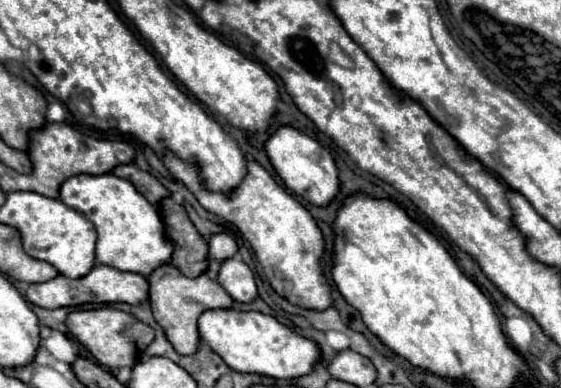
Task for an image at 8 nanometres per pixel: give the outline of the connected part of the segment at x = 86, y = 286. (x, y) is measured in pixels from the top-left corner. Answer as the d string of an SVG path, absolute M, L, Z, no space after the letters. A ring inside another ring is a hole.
M98 264L94 266L86 276L82 278L66 278L58 274L56 278L40 284L30 284L26 290L26 298L40 308L60 308L60 306L78 306L78 304L108 304L108 302L128 302L128 304L140 304L148 300L148 282L144 276L134 272L120 272L112 266Z

